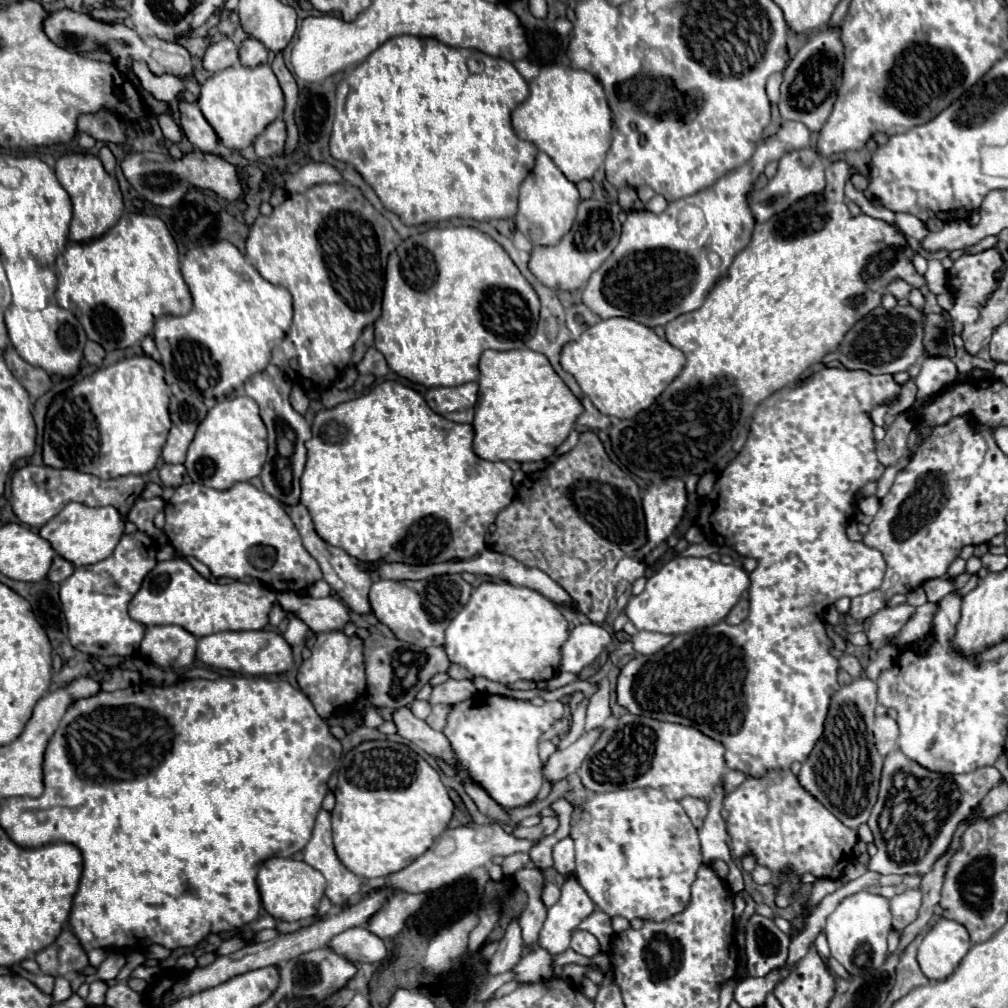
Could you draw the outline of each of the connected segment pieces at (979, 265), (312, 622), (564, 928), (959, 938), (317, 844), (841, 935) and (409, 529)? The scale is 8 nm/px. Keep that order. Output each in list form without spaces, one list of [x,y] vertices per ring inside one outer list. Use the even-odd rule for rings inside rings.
[[[998,248],[980,254],[964,254],[950,268],[950,286],[958,300],[982,308],[998,286],[996,272],[1004,266]]]
[[[280,592],[276,600],[284,608],[284,612],[296,614],[316,634],[344,630],[344,626],[350,622],[348,608],[334,596],[310,598],[310,596],[296,596],[294,592]]]
[[[568,876],[562,884],[560,900],[548,910],[548,918],[540,932],[540,946],[546,948],[552,956],[558,956],[568,950],[572,930],[578,928],[596,910],[592,898],[584,892],[580,882],[574,876]]]
[[[942,918],[918,946],[920,970],[932,982],[946,980],[968,954],[968,948],[972,948],[972,940],[966,928],[954,920]]]
[[[320,810],[314,824],[314,834],[304,848],[304,862],[320,870],[326,878],[326,896],[334,906],[344,906],[362,892],[362,882],[336,856],[332,844],[330,812]]]
[[[858,892],[844,898],[838,908],[828,916],[826,922],[826,938],[830,944],[832,956],[852,974],[870,972],[880,968],[886,960],[886,938],[892,930],[892,914],[890,904],[882,896],[874,896],[870,892]]]
[[[382,382],[376,384],[370,392],[338,404],[330,410],[320,410],[312,422],[312,438],[306,442],[308,450],[308,460],[304,474],[300,478],[300,502],[308,508],[314,528],[318,536],[328,542],[330,546],[346,550],[352,558],[356,560],[382,560],[382,562],[404,562],[404,564],[440,564],[440,562],[450,562],[450,560],[470,560],[478,556],[480,552],[486,550],[486,532],[490,524],[496,520],[498,512],[506,508],[512,498],[512,470],[506,466],[506,462],[488,462],[482,460],[474,454],[472,450],[472,436],[474,430],[470,424],[456,424],[440,414],[432,412],[432,408],[426,404],[426,400],[412,388],[400,384],[400,382]]]

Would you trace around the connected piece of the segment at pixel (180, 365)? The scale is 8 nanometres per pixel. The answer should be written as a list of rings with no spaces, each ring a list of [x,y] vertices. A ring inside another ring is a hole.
[[[218,240],[208,246],[188,250],[182,260],[182,276],[194,298],[194,306],[186,316],[162,316],[154,324],[154,342],[162,356],[160,364],[166,372],[166,382],[180,386],[192,394],[198,392],[206,402],[224,398],[228,392],[240,388],[246,378],[262,372],[272,350],[284,340],[284,328],[292,324],[292,296],[286,288],[266,282],[246,256],[228,240]]]

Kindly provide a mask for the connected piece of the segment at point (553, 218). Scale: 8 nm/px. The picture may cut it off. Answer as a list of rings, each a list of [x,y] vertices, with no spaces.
[[[538,152],[534,170],[526,176],[520,186],[518,196],[518,214],[516,214],[516,228],[530,240],[532,246],[552,246],[558,244],[572,228],[576,218],[580,196],[576,184],[566,180],[566,176],[558,170],[558,166],[544,154]]]

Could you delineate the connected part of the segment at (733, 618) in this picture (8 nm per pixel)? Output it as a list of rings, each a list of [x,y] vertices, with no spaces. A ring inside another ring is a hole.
[[[744,596],[744,598],[740,598],[738,604],[728,612],[726,622],[728,622],[728,624],[740,624],[746,616],[748,616],[748,598]]]

